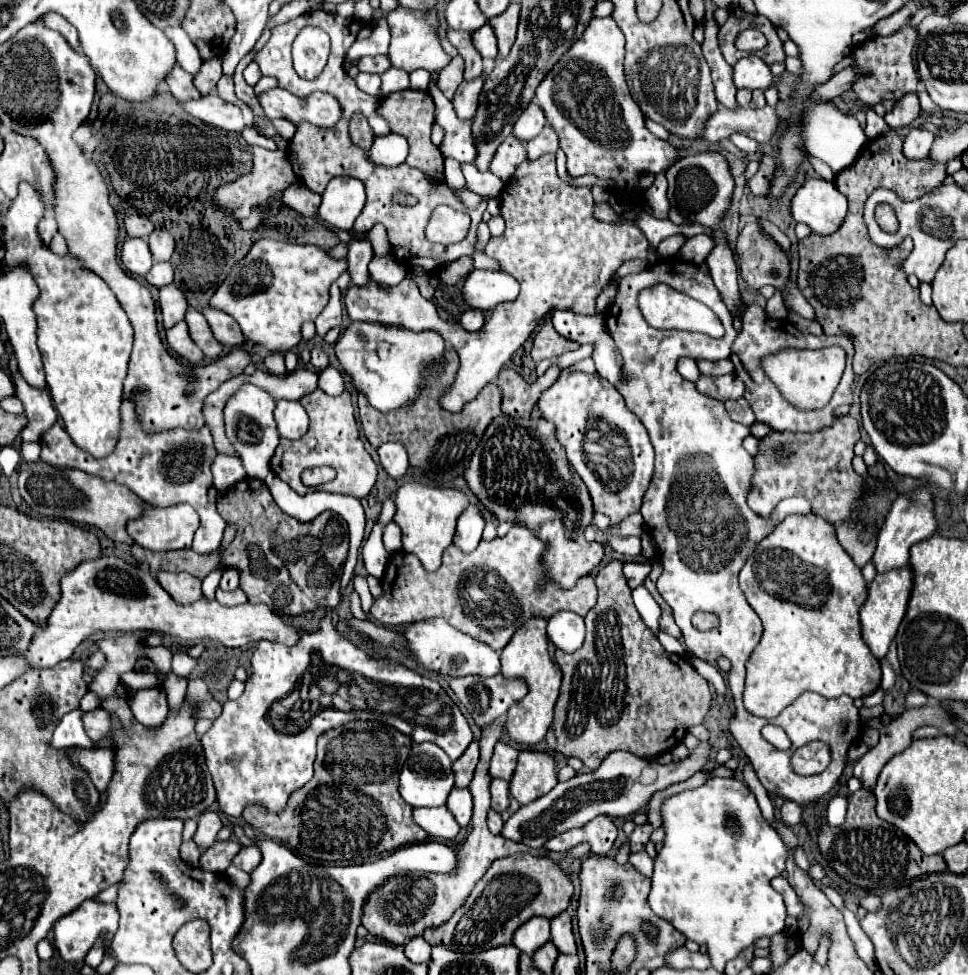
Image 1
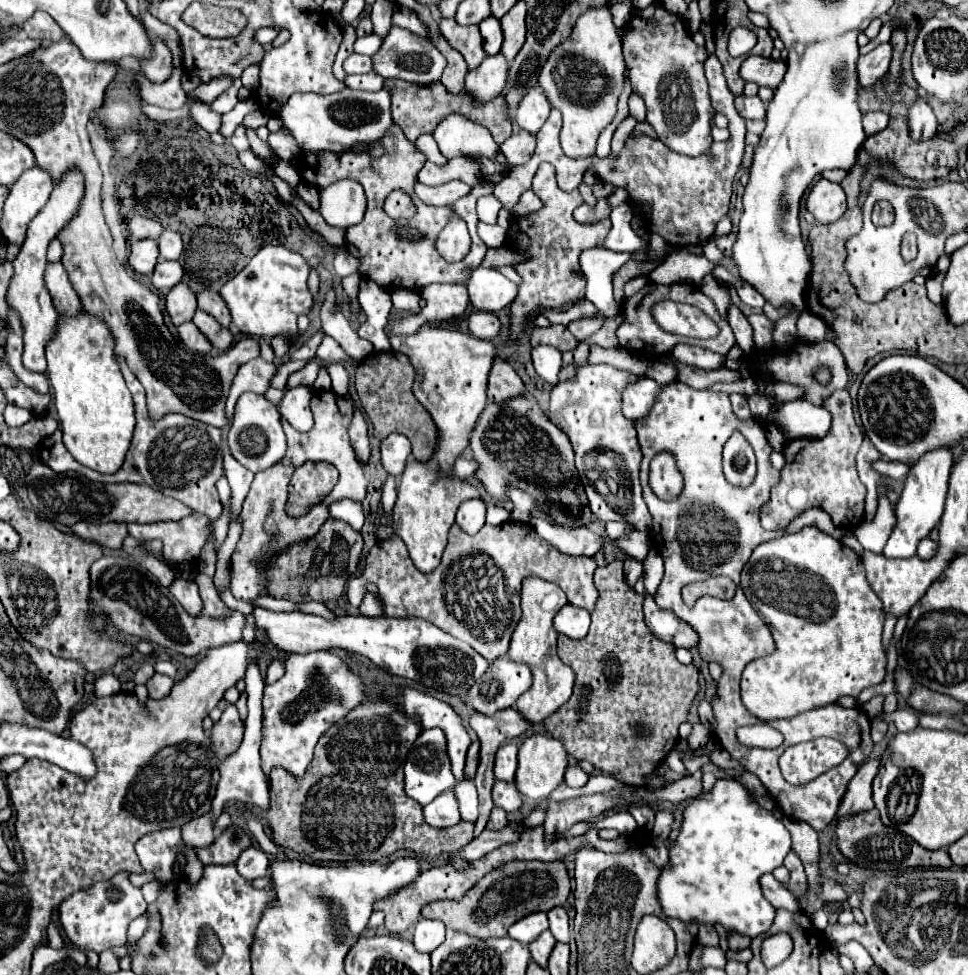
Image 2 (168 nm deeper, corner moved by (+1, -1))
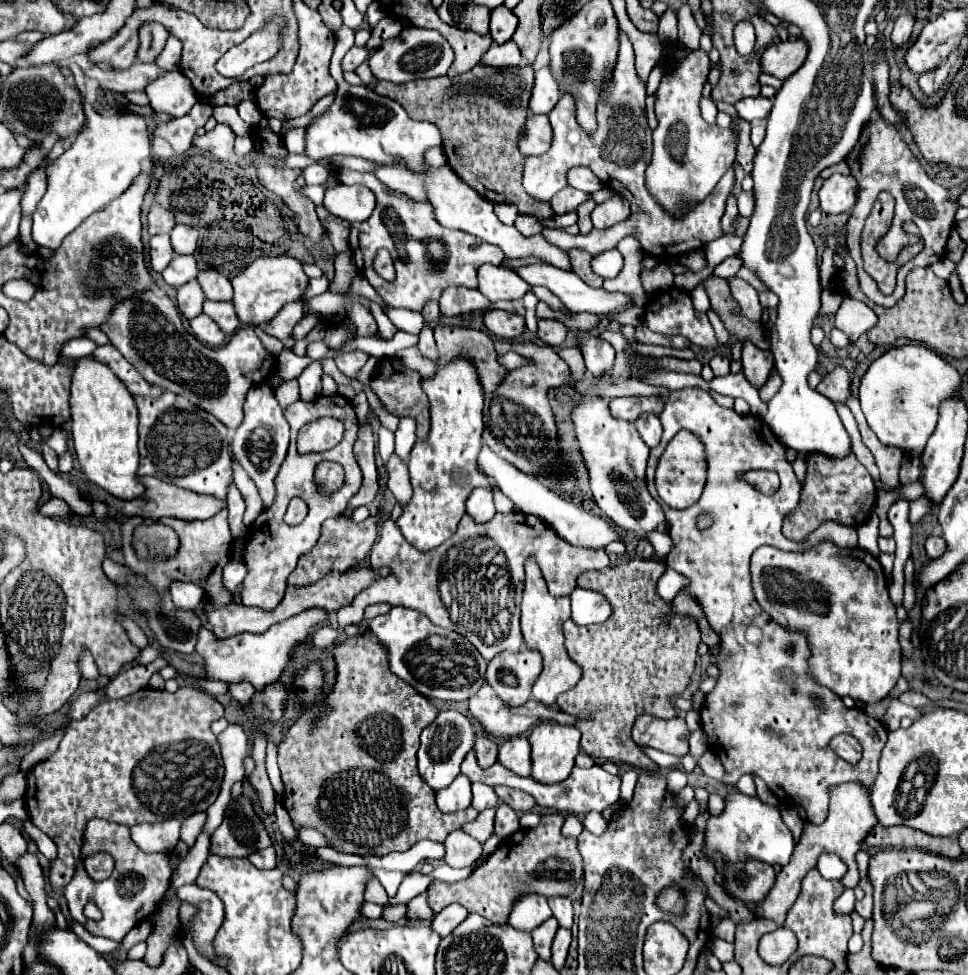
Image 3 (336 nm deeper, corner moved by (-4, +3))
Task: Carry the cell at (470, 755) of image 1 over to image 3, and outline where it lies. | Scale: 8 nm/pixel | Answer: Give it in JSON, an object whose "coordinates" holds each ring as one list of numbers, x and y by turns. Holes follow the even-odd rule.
{"coordinates":[[479,736,475,740,475,756,477,756,477,762,481,768,489,768,491,764,495,764,497,760,497,744,489,738,489,736]]}

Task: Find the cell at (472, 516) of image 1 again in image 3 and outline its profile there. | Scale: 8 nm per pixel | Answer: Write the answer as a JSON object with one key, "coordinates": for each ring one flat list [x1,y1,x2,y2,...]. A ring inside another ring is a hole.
{"coordinates":[[475,488,471,492,471,496,467,498,467,514,483,524,483,522,489,522,493,516,495,516,495,506,493,506,493,494,487,490,487,488]]}

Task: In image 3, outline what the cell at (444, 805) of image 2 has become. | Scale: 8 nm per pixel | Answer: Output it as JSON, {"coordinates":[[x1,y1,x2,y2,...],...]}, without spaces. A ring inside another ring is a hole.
{"coordinates":[[459,774,451,786,437,792,437,808,445,814,459,812,471,804,471,782,467,776]]}

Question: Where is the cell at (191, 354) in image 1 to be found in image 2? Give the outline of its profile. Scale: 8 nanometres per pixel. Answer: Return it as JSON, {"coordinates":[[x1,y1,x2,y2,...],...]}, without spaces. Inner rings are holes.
{"coordinates":[[186,322,182,326,178,326,178,336,182,338,182,342,200,354,210,354,212,352,212,344,208,342,208,338,198,330,198,326,194,322]]}

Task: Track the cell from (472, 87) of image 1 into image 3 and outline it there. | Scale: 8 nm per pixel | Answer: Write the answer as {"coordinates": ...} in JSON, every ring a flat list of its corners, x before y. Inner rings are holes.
{"coordinates":[[513,40,505,42,505,44,491,44,491,48,483,54,481,64,485,66,499,66,499,68,507,68,507,66,521,66,521,52,517,48,517,44]]}

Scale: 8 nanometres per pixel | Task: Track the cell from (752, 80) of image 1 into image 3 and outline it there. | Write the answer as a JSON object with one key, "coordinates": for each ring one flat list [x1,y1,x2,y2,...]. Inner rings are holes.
{"coordinates":[[801,38,795,42,783,42,769,46,761,56,761,68,765,74,771,74,779,80,789,78,789,74,797,72,807,58,807,46]]}

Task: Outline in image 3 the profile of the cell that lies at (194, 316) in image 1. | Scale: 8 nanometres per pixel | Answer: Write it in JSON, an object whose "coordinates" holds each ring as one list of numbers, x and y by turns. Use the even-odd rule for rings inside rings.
{"coordinates":[[205,300,203,302,203,314,213,318,215,324,219,324,219,328,227,336,231,336,239,328,239,320,237,320,237,314,235,314,231,302,211,302,211,300]]}

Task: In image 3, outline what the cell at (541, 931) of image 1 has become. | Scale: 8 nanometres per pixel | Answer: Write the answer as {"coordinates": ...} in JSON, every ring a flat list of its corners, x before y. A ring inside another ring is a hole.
{"coordinates":[[525,894,519,898,519,902,515,902,509,916,509,924,515,930,533,932,537,926,541,926,541,922,545,922,551,916,553,914,547,904,547,898,537,894]]}

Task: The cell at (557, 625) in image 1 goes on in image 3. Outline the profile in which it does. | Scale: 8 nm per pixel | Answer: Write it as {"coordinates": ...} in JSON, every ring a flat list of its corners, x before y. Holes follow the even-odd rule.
{"coordinates":[[575,588,571,594,571,620,579,626,599,624,611,616,611,606,607,600,593,590]]}

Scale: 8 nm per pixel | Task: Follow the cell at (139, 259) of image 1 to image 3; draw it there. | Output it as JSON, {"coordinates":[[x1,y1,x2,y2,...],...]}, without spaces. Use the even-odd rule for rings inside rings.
{"coordinates":[[169,234,151,236,151,240,149,240,151,268,155,272,163,272,165,266,171,262,171,258,173,258,173,248,171,248,171,242,169,242]]}

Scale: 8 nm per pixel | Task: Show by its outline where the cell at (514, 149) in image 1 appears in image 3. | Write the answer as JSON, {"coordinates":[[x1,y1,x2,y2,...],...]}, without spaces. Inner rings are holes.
{"coordinates":[[529,116,517,146,519,146,519,152,525,156,547,152,551,146,549,118,547,116]]}

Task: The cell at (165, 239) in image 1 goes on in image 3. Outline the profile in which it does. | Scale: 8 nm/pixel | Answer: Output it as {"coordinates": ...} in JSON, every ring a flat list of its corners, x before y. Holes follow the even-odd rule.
{"coordinates":[[177,224,171,230,171,244,175,254,193,254,197,248,197,230,193,226,185,226,185,224]]}

